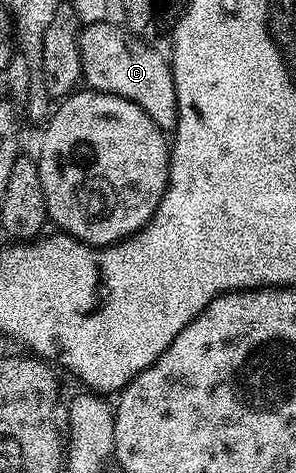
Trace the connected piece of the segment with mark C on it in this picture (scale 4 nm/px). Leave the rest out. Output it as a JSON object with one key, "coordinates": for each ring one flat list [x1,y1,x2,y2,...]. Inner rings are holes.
{"coordinates":[[111,23,89,25,80,31,79,48,82,50,83,80,86,87,125,98,141,106,141,110,145,110,145,114,153,118,157,127,175,129,179,107,168,57,164,53,162,56,157,49,150,48,146,39,136,38,124,31,118,23]]}

